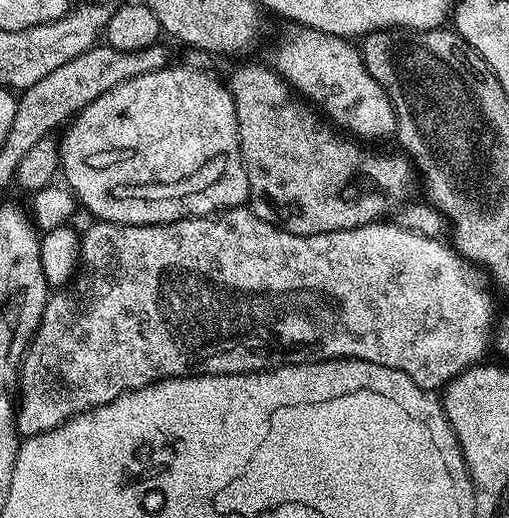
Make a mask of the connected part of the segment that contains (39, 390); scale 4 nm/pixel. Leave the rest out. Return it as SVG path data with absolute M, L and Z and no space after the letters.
M240 206L215 214L213 217L178 219L175 223L150 223L147 227L133 227L131 223L107 223L105 221L94 221L91 224L91 227L86 232L81 232L80 235L80 262L78 264L78 270L72 280L72 285L67 286L65 289L55 290L47 298L46 308L42 314L38 332L34 334L33 339L30 341L30 346L26 348L26 356L22 358L22 366L20 368L20 406L16 411L18 434L22 437L42 435L45 431L59 427L61 423L65 423L67 419L71 419L74 415L80 415L84 411L92 411L95 407L99 407L105 403L111 403L113 399L120 397L124 391L135 391L141 387L148 386L150 383L157 383L159 379L184 379L187 375L228 375L231 373L245 375L246 372L258 368L269 369L271 367L281 367L287 363L319 363L325 359L359 359L360 361L375 363L376 365L384 365L388 369L396 369L400 373L408 376L416 385L423 387L425 391L434 393L439 389L445 388L447 383L450 383L470 367L481 364L483 362L482 354L486 351L486 343L488 347L492 339L490 301L485 293L470 280L469 273L462 268L464 266L462 257L447 246L447 244L446 248L442 244L443 240L441 238L430 238L428 236L417 235L416 233L404 232L392 221L375 221L366 223L356 229L348 229L347 231L333 231L332 233L320 233L319 235L297 235L296 233L282 231L279 227L273 227L268 221L260 221L260 217L256 217L253 211L247 209L245 206Z

